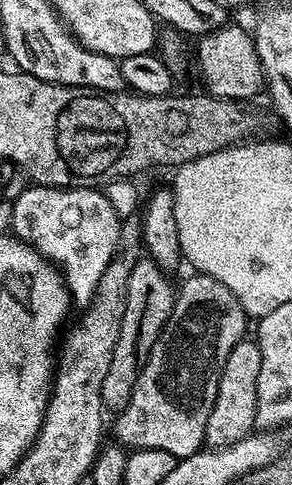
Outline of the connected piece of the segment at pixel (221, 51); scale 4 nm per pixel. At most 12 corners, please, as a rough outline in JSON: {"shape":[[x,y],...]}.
{"shape":[[249,29],[198,42],[205,93],[254,100],[264,75]]}

